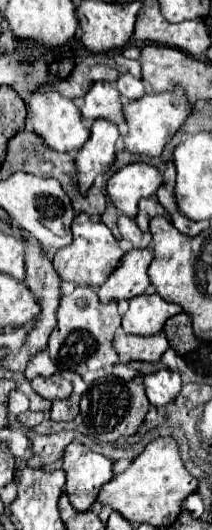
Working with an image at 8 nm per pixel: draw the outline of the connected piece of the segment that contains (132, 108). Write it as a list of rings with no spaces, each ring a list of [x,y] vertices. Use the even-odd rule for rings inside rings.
[[[184,91],[152,93],[126,103],[124,105],[124,115],[128,125],[128,133],[124,137],[126,151],[132,155],[148,155],[148,157],[162,155],[164,145],[174,137],[174,133],[180,129],[180,125],[188,117],[188,113],[190,113],[190,101],[186,99]]]

